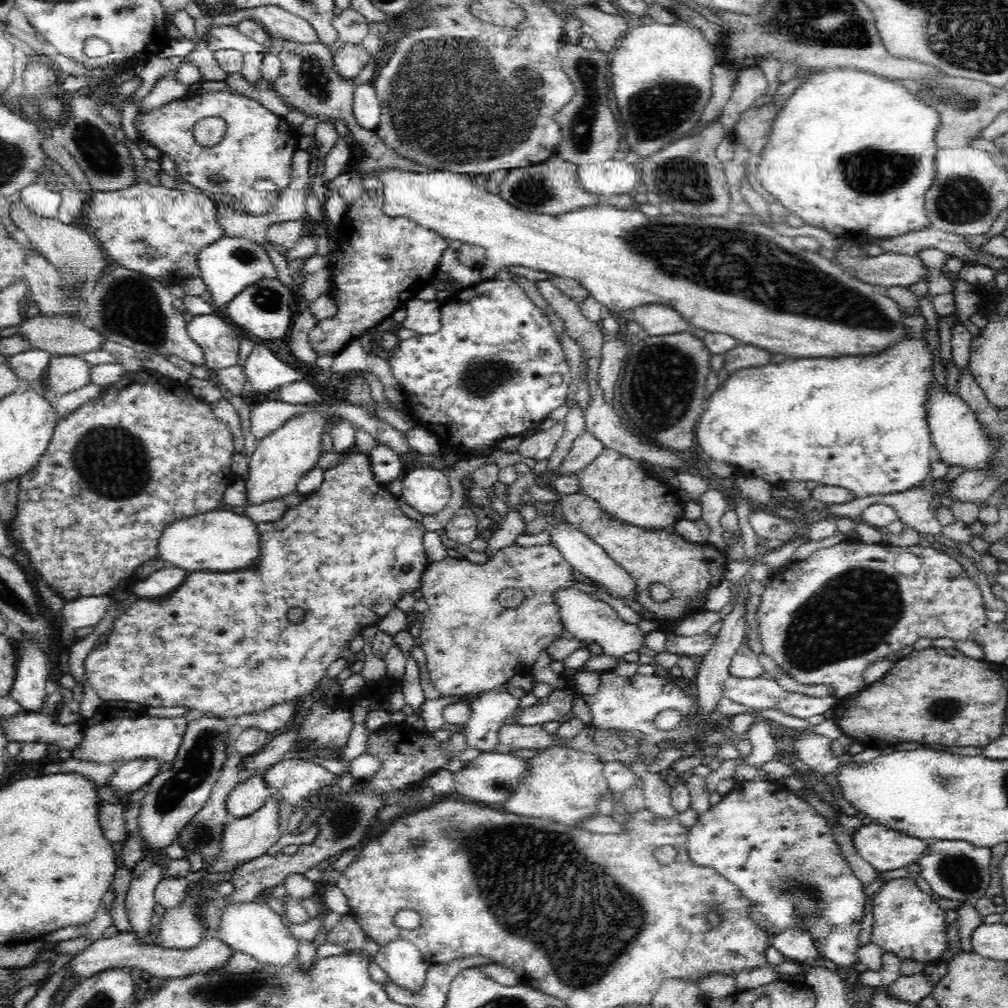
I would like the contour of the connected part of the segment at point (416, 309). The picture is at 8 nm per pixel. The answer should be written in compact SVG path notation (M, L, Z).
M412 298L405 306L406 317L402 321L402 327L416 332L416 335L430 335L437 333L441 326L441 303L437 300L426 302Z

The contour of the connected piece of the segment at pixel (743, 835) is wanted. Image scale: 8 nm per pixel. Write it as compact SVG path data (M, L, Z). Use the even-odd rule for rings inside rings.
M772 780L768 781L740 781L735 783L733 789L728 794L722 796L719 803L710 807L702 816L697 818L696 823L688 829L687 851L689 857L694 864L697 864L703 869L709 869L718 871L724 878L730 881L740 893L742 897L746 897L749 901L749 917L762 928L765 928L767 934L771 937L776 936L784 930L790 930L790 928L802 928L806 932L809 932L810 938L814 942L815 949L822 954L822 956L832 960L834 964L846 971L852 968L850 965L858 962L857 950L858 950L858 936L860 936L860 930L862 930L862 918L864 918L864 901L866 901L867 895L865 894L865 888L860 882L860 879L854 875L854 871L850 869L850 865L840 852L838 843L834 841L832 835L832 829L828 827L828 821L826 818L820 815L810 803L798 795L790 793L790 791L781 788L779 783Z

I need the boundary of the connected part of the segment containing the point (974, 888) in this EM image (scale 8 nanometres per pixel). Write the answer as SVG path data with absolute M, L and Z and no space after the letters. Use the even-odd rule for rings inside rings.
M931 841L918 857L919 876L924 878L933 891L934 897L973 903L974 905L989 888L991 848L959 841Z

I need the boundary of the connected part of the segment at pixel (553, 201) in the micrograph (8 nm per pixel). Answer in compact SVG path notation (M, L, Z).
M551 157L538 166L508 171L499 188L499 196L506 200L506 203L524 212L548 216L564 215L566 212L594 206L601 202L600 197L586 193L578 183L578 166L557 157Z

